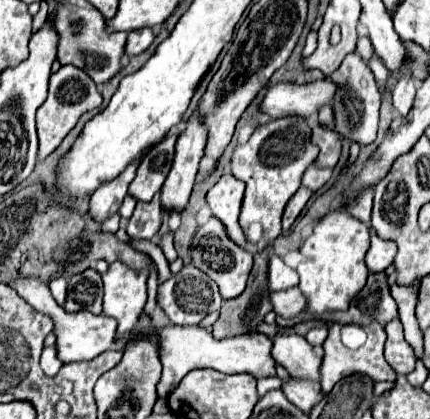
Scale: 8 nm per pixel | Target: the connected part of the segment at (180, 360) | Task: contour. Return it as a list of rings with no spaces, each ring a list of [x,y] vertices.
[[[156,327],[156,337],[160,341],[160,361],[162,361],[162,377],[158,383],[158,397],[166,399],[168,393],[182,381],[186,373],[192,369],[216,369],[222,373],[250,373],[256,379],[274,375],[274,359],[270,355],[272,341],[262,333],[246,333],[240,337],[214,339],[212,333],[204,327]]]

